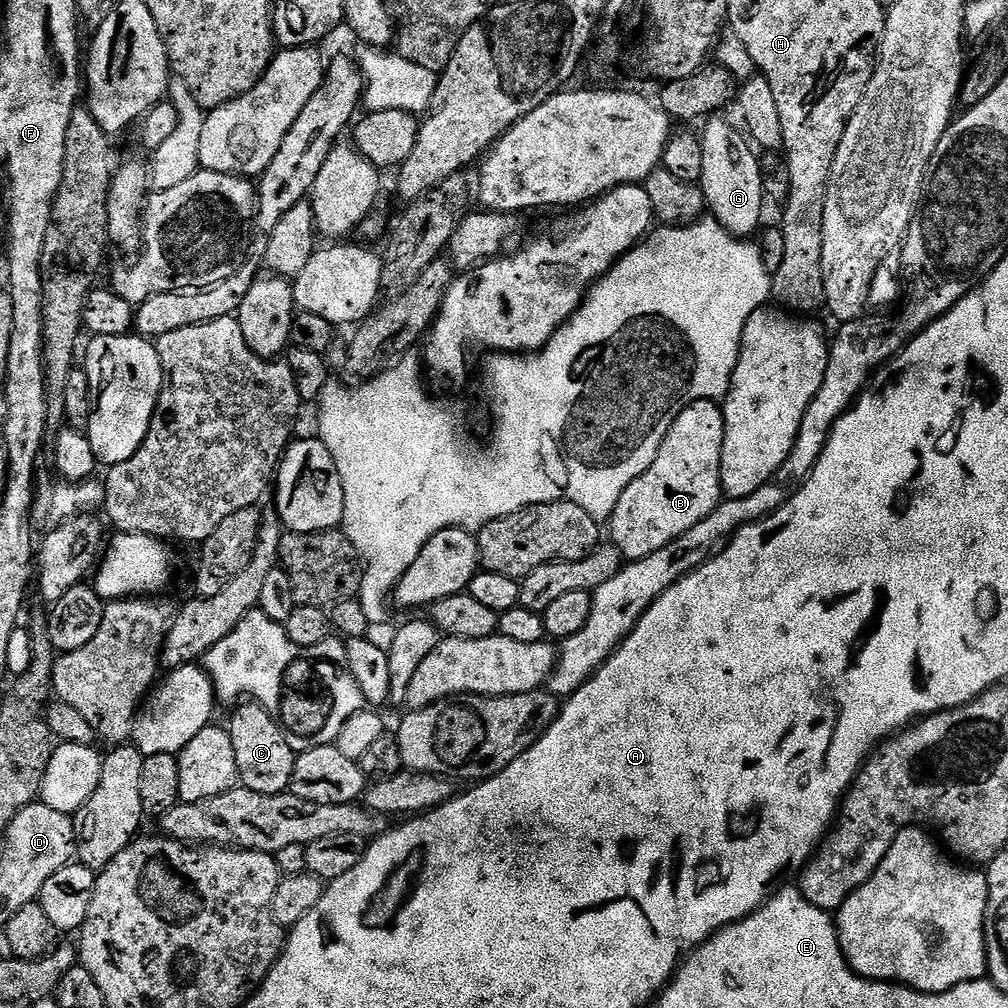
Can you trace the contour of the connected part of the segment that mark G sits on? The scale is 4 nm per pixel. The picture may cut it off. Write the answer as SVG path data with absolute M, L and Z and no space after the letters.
M725 118L709 119L704 126L704 132L700 136L702 178L699 186L704 192L707 211L711 219L719 222L732 236L755 237L761 231L760 219L764 216L764 204L766 205L760 156L754 151L749 137L743 131L730 126Z

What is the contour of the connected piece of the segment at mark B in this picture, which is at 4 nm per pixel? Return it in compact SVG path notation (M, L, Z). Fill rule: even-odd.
M699 400L682 410L670 426L654 462L626 490L610 517L611 543L625 561L644 560L646 554L662 550L690 526L698 526L722 499L722 442L724 410L715 400Z

